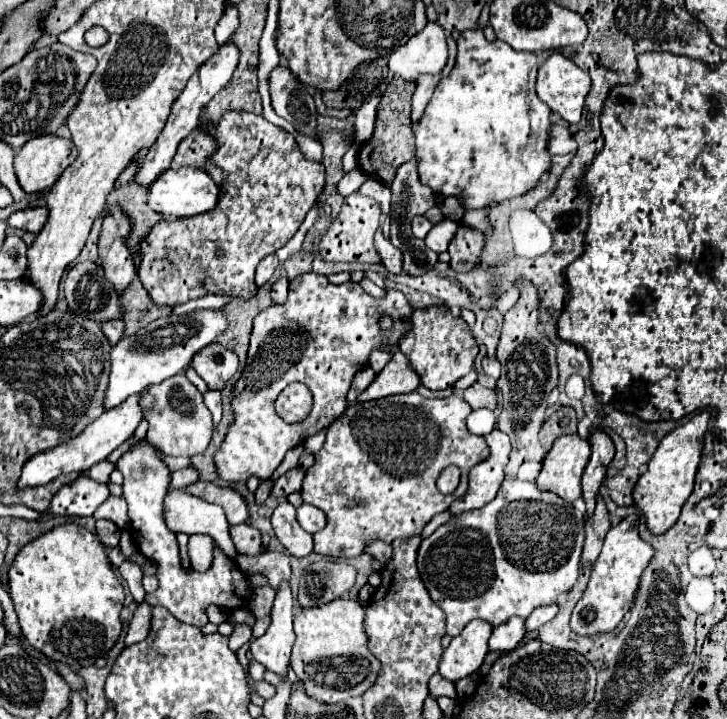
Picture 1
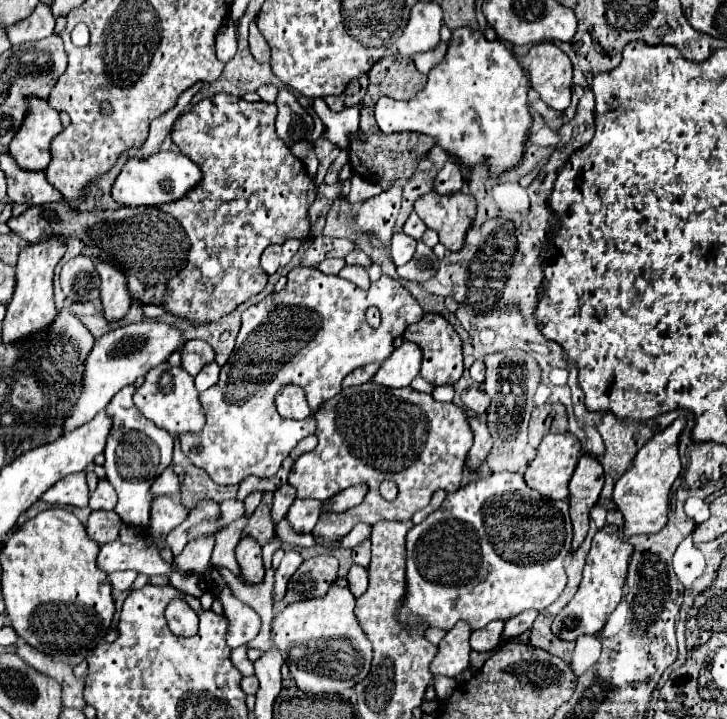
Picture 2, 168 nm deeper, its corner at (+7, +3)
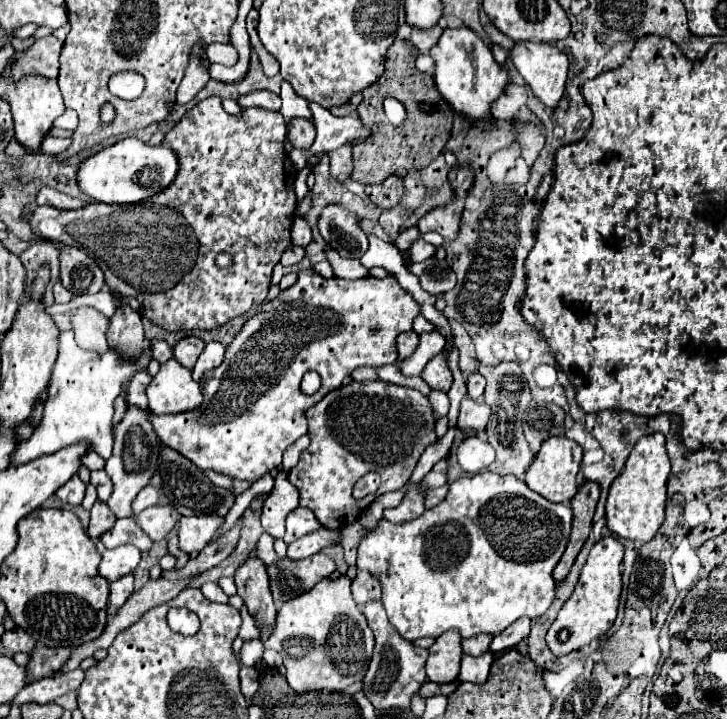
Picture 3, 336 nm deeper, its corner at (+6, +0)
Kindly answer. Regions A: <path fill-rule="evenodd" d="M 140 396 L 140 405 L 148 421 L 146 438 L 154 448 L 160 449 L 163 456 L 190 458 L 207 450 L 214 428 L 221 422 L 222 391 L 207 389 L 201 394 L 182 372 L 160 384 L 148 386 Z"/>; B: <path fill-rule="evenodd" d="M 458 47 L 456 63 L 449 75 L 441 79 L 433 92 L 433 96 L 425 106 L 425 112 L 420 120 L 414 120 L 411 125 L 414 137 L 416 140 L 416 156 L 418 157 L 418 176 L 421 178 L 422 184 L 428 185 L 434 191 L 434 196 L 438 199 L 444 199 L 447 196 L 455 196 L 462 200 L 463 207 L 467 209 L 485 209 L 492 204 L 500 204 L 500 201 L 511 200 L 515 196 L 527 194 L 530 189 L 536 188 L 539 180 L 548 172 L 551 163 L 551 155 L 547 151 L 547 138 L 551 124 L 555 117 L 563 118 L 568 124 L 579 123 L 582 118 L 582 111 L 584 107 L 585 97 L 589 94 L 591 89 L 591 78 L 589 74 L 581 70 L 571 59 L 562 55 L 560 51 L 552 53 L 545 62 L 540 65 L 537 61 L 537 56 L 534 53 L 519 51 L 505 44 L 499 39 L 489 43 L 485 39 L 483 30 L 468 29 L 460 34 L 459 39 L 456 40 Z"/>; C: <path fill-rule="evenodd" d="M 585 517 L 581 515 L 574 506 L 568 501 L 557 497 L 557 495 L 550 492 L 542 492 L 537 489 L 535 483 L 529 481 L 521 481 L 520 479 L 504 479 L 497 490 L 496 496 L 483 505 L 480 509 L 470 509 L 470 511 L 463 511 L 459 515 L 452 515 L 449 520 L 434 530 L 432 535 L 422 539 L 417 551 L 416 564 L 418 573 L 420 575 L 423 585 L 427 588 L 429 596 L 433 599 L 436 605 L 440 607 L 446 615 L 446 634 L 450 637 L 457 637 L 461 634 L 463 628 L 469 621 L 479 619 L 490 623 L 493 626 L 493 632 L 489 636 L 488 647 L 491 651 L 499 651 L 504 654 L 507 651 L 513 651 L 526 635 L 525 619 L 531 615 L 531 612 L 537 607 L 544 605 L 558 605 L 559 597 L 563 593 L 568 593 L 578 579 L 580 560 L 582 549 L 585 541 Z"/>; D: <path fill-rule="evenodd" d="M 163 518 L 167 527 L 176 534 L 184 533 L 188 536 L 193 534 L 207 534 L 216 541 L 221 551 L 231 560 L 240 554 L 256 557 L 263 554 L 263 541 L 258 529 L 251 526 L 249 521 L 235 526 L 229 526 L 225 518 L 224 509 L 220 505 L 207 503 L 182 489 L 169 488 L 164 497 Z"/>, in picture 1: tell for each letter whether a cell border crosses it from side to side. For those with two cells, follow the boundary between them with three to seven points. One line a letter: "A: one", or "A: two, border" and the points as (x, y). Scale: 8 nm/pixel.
A: two, border (202, 394), (202, 400), (210, 412), (211, 420), (215, 426)
B: two, border (540, 65), (535, 78), (536, 95), (554, 115)
C: two, border (524, 620), (520, 616), (513, 615), (503, 623), (493, 627)
D: two, border (230, 526), (230, 538), (238, 553)

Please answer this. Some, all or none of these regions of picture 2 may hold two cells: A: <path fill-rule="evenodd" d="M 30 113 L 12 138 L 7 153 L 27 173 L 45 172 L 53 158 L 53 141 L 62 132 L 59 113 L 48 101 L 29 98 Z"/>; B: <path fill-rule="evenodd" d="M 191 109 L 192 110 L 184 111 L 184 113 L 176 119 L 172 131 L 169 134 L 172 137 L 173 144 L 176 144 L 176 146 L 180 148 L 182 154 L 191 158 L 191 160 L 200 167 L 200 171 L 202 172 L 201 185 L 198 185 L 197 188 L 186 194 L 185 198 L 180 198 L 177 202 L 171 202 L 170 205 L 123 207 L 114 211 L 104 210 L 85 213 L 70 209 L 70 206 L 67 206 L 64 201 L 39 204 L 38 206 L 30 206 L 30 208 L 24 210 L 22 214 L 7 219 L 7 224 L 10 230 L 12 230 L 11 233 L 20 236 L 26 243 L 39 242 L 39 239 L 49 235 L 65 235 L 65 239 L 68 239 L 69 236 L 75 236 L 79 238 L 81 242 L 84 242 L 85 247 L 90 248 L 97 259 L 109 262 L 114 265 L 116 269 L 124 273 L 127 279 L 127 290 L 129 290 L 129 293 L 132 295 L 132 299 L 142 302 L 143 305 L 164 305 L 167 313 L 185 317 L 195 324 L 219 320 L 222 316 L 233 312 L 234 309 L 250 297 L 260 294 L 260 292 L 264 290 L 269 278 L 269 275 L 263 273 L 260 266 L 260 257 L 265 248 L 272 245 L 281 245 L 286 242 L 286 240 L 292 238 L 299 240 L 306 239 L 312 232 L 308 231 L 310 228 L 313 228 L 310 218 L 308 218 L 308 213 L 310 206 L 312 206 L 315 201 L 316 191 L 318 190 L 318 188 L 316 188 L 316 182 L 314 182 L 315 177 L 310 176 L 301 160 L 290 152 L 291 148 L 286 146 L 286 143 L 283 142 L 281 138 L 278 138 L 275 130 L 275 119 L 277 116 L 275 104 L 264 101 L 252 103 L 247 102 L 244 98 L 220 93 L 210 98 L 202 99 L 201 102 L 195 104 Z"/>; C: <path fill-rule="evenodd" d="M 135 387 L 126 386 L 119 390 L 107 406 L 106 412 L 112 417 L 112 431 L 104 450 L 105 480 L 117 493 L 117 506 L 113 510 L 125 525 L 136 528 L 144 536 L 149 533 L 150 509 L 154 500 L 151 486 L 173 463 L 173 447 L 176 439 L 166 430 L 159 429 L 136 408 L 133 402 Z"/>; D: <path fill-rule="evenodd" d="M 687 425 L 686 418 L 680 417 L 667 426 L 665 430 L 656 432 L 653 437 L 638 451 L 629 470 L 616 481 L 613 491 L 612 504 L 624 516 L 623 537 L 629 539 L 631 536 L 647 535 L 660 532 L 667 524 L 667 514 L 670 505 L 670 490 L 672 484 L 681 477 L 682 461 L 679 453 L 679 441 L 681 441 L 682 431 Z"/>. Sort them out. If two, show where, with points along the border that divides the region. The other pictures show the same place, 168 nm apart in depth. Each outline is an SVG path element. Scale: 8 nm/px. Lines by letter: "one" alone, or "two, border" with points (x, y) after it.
A: one
B: one
C: one
D: one

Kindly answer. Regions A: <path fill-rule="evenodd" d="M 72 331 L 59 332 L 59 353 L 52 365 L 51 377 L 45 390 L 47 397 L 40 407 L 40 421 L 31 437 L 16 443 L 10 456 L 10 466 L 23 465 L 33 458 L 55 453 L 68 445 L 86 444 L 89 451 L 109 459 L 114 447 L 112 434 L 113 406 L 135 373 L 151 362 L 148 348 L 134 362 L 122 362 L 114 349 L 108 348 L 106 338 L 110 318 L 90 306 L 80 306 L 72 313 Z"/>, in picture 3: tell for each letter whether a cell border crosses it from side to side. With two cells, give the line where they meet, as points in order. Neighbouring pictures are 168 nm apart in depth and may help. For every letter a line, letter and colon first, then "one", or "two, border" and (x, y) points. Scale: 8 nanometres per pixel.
A: two, border (73, 331), (74, 340), (82, 348), (92, 349), (100, 353), (105, 352), (108, 348)

